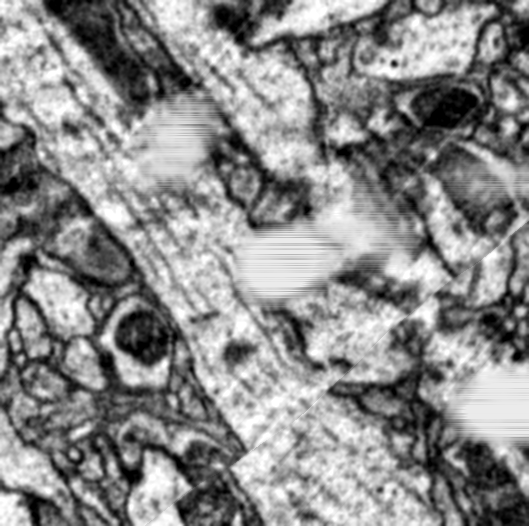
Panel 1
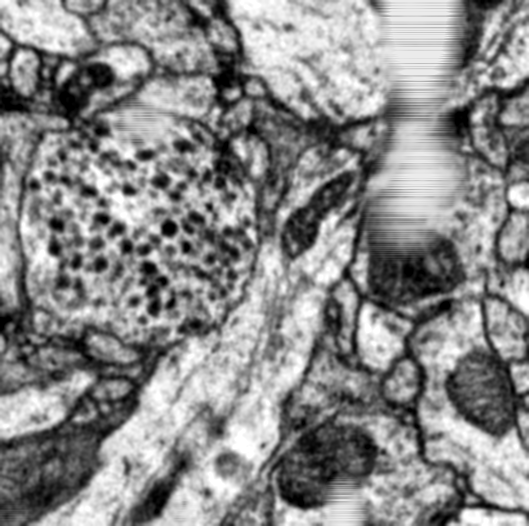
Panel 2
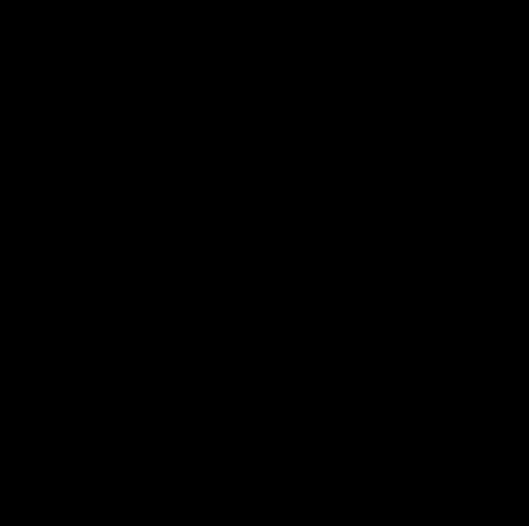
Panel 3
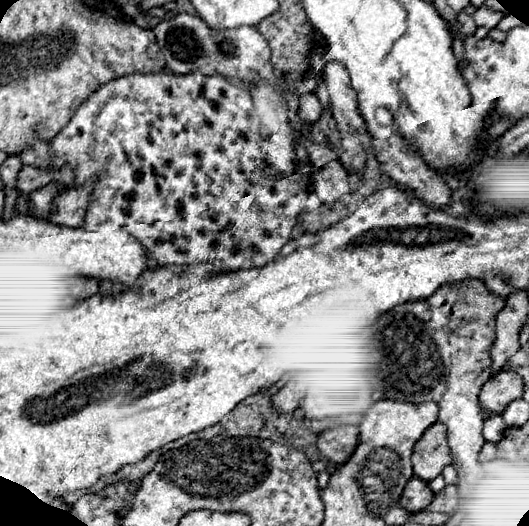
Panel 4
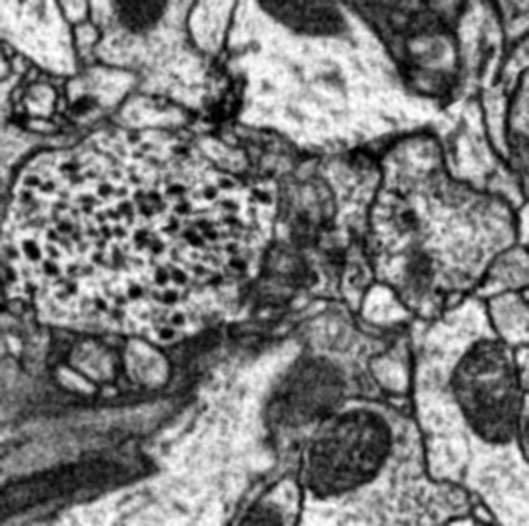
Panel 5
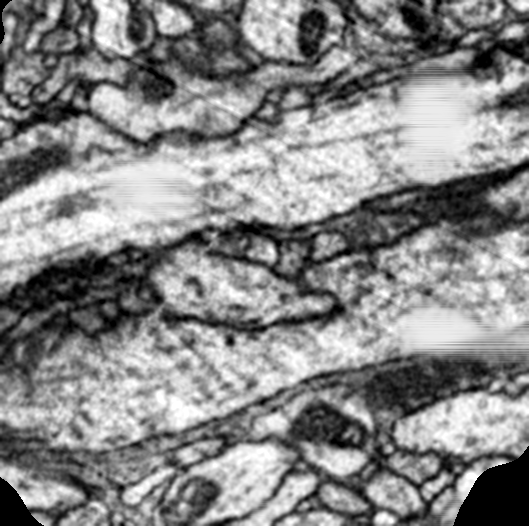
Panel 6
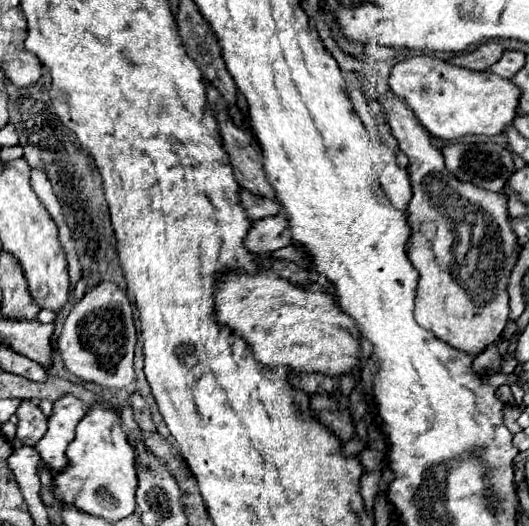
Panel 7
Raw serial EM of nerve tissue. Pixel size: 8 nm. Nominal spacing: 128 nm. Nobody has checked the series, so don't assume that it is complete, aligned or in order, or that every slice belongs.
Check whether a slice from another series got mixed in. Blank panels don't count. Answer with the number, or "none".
none

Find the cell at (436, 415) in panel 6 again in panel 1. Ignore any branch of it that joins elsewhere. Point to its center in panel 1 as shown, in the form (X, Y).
(62, 303)

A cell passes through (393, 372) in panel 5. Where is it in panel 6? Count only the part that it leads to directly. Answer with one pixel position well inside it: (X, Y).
(385, 490)

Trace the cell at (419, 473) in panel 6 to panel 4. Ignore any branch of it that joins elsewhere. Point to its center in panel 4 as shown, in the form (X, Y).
(433, 452)

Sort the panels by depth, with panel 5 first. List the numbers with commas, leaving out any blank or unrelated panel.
5, 2, 4, 1, 7, 6

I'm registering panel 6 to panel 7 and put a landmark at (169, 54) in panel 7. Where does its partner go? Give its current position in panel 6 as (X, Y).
(489, 218)

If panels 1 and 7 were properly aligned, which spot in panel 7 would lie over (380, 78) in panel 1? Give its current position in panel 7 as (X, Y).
(422, 123)

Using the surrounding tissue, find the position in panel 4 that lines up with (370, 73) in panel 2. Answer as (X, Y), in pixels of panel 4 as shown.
(464, 155)

